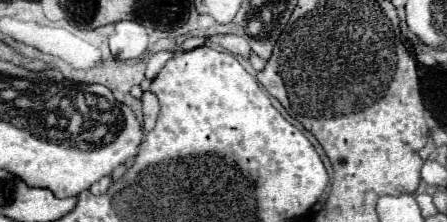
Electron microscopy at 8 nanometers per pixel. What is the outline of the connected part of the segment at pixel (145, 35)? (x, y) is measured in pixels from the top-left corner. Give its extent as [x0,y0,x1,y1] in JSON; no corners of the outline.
[109,21,149,59]

